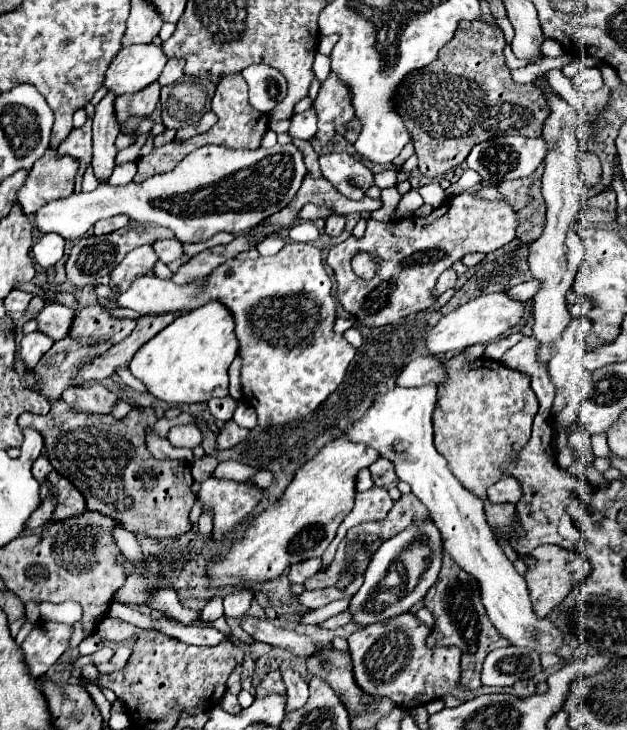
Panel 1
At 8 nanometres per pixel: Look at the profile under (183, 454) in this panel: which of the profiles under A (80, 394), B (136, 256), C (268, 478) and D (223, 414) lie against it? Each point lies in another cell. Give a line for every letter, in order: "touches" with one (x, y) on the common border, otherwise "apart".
A: apart
B: apart
C: apart
D: apart

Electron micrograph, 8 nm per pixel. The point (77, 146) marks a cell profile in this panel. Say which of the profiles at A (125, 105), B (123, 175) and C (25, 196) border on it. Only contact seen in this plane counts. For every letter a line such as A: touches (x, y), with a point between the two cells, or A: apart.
A: apart
B: apart
C: touches (78, 166)

